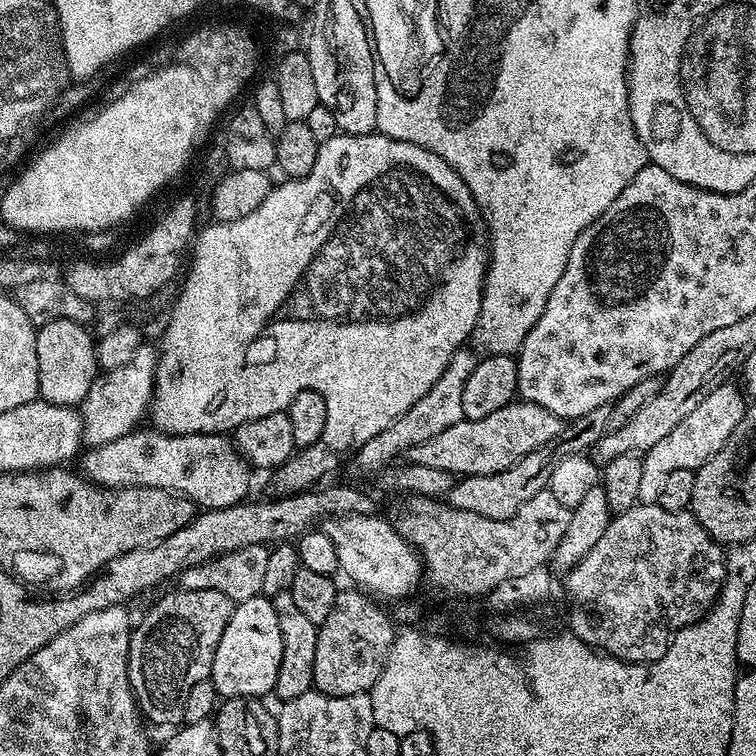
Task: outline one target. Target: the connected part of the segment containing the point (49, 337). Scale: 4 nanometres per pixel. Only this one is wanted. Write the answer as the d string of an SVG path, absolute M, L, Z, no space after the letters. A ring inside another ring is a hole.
M55 320L37 327L39 399L71 408L79 406L86 398L98 375L94 336L88 331L85 325L69 320Z

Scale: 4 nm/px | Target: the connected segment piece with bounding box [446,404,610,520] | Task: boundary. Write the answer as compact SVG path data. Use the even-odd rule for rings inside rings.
M603 404L590 414L582 414L578 418L567 421L564 428L546 446L538 446L538 450L530 450L514 466L506 466L506 470L498 470L498 474L478 474L457 479L446 497L447 503L458 510L470 510L472 514L482 514L482 518L494 518L505 520L514 514L534 494L545 491L550 482L550 474L554 474L554 466L562 462L562 458L570 458L587 453L595 449L596 443L603 438L608 431L608 419L610 418L609 405Z

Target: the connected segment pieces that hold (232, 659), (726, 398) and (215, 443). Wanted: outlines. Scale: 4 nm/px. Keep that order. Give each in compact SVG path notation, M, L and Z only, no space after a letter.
M261 594L254 598L239 601L232 609L230 622L226 622L226 630L222 630L222 639L218 642L218 650L214 650L211 680L216 687L217 697L250 696L264 698L275 689L278 678L278 666L282 662L282 630L278 630L278 614L274 614L274 606L269 597Z
M732 382L719 384L710 394L706 394L706 398L702 398L702 402L698 402L698 406L694 406L694 410L690 410L690 414L686 414L686 418L682 418L682 422L678 422L678 426L674 426L674 430L670 430L670 434L666 434L666 438L660 439L655 446L650 446L648 452L643 453L642 479L638 489L640 503L655 504L662 485L666 483L666 477L673 470L695 472L707 460L714 458L714 454L718 454L718 450L722 450L722 446L726 446L730 434L734 434L734 426L738 426L738 422L742 422L746 407L745 393L737 385L736 388Z
M137 430L122 438L114 438L114 442L106 442L97 448L88 448L79 457L79 460L81 459L79 471L101 488L161 488L176 492L187 500L193 500L204 510L229 508L241 503L247 497L244 495L252 484L252 476L248 473L250 465L227 435L215 432L188 432L184 436L169 436L166 432L147 431Z

